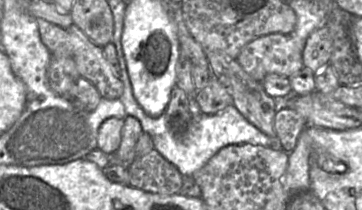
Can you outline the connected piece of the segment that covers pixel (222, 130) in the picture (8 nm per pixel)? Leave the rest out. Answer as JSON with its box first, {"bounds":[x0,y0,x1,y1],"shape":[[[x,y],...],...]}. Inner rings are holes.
{"bounds":[116,49,277,178],"shape":[[[122,49],[116,50],[122,70],[119,78],[124,87],[120,100],[124,104],[127,116],[135,117],[140,121],[143,132],[150,136],[154,149],[173,164],[185,178],[193,177],[220,149],[227,145],[249,143],[272,147],[277,144],[272,137],[253,126],[234,105],[214,114],[194,116],[188,128],[182,134],[176,134],[165,112],[158,117],[152,117],[139,105],[133,95]]]}

